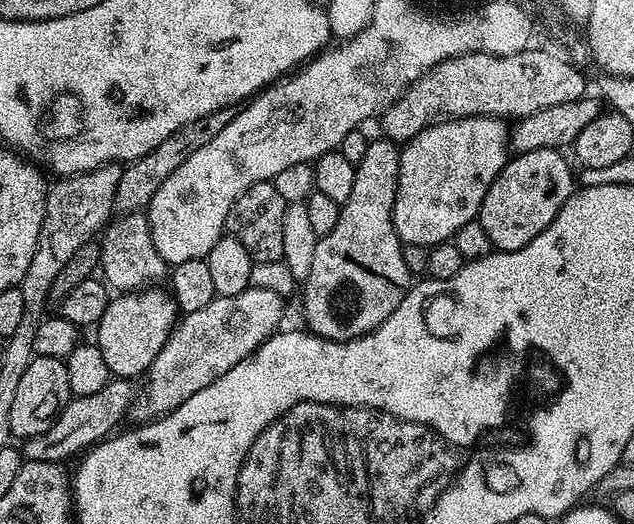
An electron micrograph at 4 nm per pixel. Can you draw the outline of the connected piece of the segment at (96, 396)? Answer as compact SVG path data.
M111 377L110 382L104 384L104 388L100 388L100 392L92 392L92 396L71 397L70 401L66 403L66 407L54 419L52 428L48 428L48 432L40 432L40 436L32 436L21 443L23 459L27 462L65 463L66 458L72 457L71 459L73 459L89 450L90 447L97 446L103 438L111 437L123 425L123 423L121 424L122 417L125 419L129 415L130 407L134 404L136 397L136 386L134 390L134 385L135 383L131 379Z

